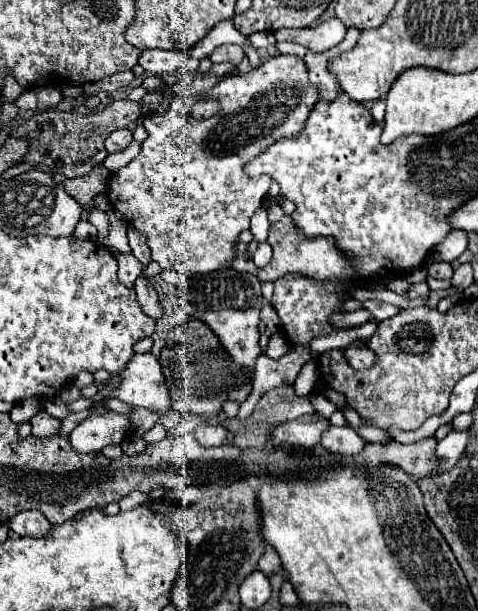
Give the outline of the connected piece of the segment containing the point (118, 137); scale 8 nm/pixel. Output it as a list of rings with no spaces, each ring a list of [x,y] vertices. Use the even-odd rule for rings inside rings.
[[[118,129],[118,131],[108,135],[108,139],[106,139],[106,151],[108,153],[122,151],[122,149],[128,147],[130,141],[132,141],[132,131],[130,129]]]

